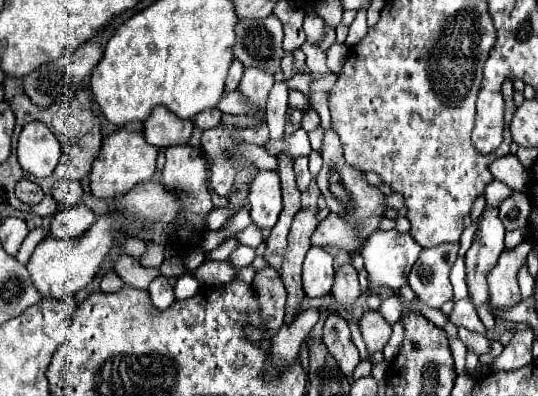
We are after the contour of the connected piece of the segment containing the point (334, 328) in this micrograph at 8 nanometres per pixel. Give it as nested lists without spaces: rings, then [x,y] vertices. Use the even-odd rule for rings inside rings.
[[[329,315],[323,327],[323,343],[327,345],[331,357],[337,361],[343,375],[351,375],[355,365],[359,363],[359,351],[353,345],[349,325],[339,315]]]

